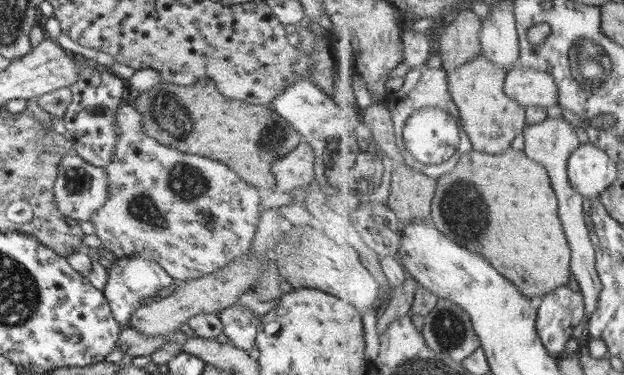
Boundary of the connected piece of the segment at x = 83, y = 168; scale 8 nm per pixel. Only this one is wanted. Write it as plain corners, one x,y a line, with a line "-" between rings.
65,154
59,162
57,175
53,182
53,195
57,209
71,220
88,221
93,212
96,212
107,199
107,180
103,167
92,166
84,162
78,155

